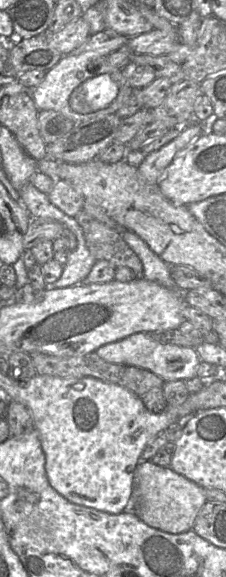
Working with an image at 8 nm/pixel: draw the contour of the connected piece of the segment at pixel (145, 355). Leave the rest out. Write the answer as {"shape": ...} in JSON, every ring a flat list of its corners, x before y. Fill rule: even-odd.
{"shape":[[136,333,120,341,99,347,96,354,109,363,140,367,153,372,164,382,187,380,196,377,201,362,196,350,191,347,182,347,171,344,162,344,155,340,151,334]]}

